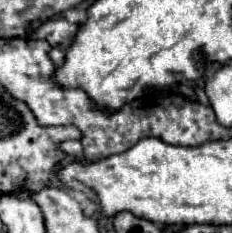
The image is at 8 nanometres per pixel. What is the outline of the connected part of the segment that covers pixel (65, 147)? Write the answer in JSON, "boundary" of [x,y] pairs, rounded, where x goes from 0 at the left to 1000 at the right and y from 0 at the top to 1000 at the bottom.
{"boundary":[[[284,605],[284,614],[267,614],[267,622],[259,622],[259,639],[267,639],[276,657],[293,657],[302,674],[336,682],[345,700],[379,700],[379,691],[371,691],[371,674],[362,674],[362,648],[353,648],[345,605]]]}

